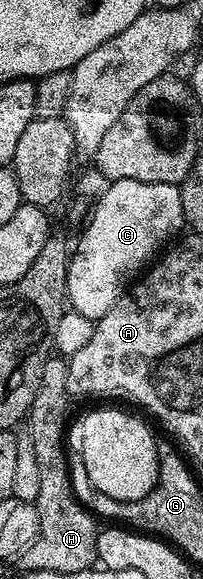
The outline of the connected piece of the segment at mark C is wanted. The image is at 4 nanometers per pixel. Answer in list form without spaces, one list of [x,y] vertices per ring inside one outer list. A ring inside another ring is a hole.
[[[118,180],[107,188],[109,190],[91,207],[86,219],[88,227],[80,243],[77,246],[75,243],[68,264],[67,301],[71,309],[93,320],[110,312],[113,304],[124,295],[130,280],[135,279],[186,226],[179,185]]]

